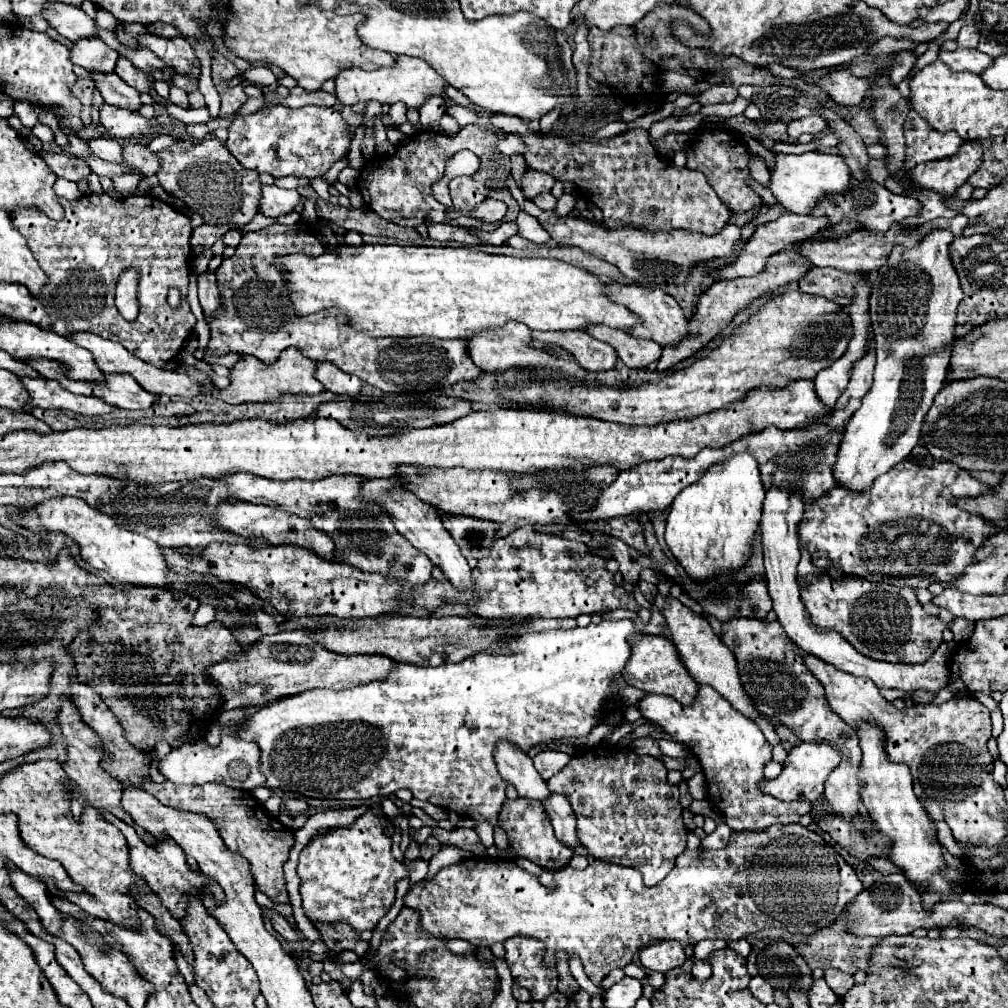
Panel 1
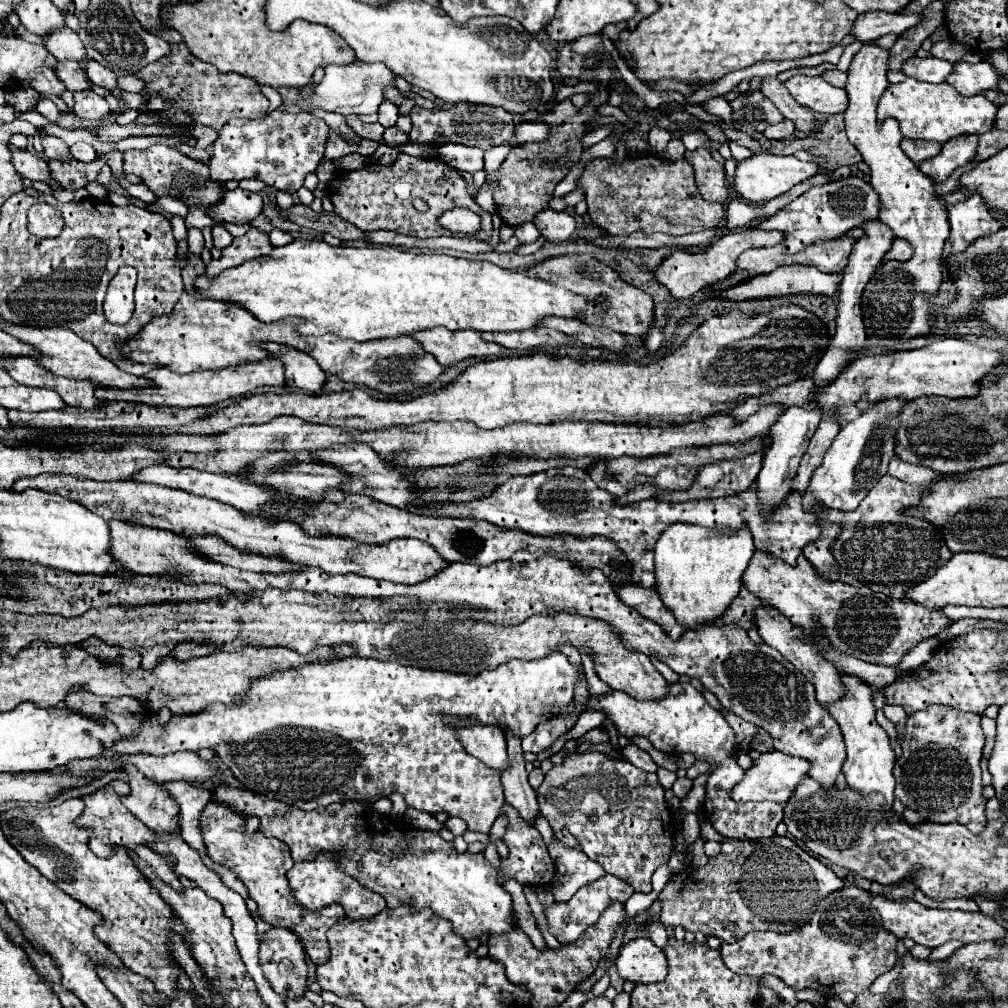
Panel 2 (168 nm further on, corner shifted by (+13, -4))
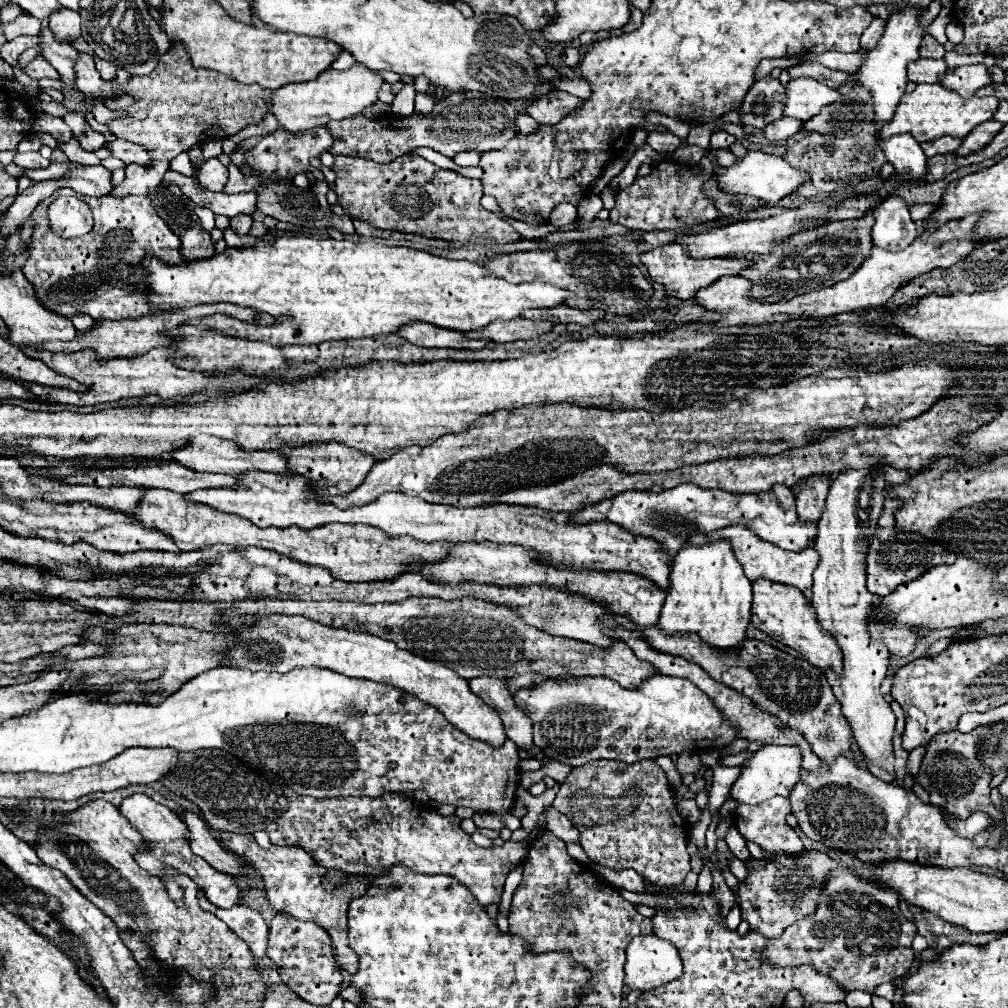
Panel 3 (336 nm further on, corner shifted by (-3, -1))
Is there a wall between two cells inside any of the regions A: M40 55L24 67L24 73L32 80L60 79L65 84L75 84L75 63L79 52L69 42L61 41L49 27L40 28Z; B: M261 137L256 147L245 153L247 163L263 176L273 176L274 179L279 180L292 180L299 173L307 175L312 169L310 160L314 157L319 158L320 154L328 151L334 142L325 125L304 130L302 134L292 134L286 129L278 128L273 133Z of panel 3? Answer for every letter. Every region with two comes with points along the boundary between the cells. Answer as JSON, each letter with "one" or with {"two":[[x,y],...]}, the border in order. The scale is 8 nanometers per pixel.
{"A":{"two":[[39,55],[58,73],[59,78]]},"B":"one"}

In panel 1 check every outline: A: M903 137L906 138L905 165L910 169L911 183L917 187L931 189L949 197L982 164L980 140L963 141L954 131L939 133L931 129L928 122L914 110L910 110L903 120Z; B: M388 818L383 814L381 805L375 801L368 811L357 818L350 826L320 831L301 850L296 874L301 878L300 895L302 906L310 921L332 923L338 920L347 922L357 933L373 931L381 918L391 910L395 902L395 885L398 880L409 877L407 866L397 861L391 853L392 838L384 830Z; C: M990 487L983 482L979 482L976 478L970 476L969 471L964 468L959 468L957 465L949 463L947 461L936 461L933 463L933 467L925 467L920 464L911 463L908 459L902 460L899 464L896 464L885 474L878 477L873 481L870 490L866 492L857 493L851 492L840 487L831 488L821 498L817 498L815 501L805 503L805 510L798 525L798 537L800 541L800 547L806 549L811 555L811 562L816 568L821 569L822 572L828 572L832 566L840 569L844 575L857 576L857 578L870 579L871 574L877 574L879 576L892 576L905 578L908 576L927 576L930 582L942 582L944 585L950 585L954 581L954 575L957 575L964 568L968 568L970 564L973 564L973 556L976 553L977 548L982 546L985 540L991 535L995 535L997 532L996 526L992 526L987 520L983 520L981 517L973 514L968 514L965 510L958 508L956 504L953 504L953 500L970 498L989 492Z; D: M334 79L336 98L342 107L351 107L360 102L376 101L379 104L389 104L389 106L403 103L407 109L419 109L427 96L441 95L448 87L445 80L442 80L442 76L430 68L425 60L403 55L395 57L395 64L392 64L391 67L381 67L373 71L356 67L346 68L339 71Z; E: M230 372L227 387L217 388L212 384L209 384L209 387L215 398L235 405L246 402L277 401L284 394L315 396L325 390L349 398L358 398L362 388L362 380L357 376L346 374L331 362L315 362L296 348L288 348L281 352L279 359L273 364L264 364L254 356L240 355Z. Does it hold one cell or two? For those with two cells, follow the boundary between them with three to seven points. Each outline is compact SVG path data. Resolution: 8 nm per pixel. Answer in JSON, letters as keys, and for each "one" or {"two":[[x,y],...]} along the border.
{"A":{"two":[[963,141],[954,154],[921,162],[910,169]]},"B":"one","C":"one","D":"one","E":{"two":[[316,362],[313,375],[325,389]]}}

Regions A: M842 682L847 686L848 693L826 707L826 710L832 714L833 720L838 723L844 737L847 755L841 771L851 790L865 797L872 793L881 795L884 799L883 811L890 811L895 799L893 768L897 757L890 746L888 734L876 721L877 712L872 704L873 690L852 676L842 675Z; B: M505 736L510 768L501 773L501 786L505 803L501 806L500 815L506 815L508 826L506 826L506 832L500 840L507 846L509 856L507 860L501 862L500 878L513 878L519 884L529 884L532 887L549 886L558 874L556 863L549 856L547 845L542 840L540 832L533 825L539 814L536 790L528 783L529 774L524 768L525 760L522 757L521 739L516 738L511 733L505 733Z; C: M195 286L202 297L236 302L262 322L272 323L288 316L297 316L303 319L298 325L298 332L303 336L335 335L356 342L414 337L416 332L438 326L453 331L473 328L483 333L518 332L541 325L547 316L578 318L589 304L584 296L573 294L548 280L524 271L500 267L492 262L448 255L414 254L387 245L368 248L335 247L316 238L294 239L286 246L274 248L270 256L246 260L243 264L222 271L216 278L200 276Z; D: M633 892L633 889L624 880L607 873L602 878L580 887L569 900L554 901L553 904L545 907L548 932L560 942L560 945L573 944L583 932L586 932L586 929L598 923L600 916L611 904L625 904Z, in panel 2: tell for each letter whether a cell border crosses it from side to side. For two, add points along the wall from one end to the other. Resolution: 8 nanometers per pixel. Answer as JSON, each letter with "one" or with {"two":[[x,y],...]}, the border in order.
{"A":"one","B":{"two":[[505,803],[509,803],[532,824]]},"C":"one","D":"one"}

